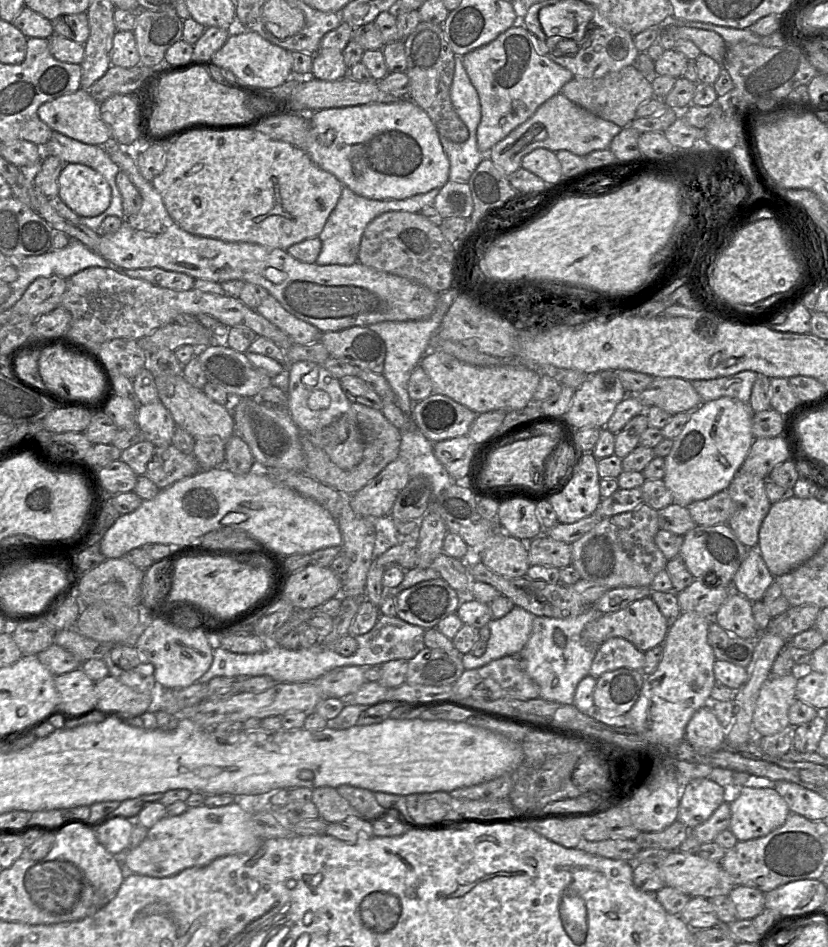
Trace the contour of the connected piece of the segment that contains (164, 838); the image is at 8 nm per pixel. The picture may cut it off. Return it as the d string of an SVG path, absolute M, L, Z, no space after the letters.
M237 803L218 807L188 808L178 816L165 816L148 829L146 839L139 846L128 849L124 853L123 868L128 873L166 878L175 876L187 869L206 866L224 856L248 853L252 849L258 848L263 841L251 831L251 816L252 814L245 811Z

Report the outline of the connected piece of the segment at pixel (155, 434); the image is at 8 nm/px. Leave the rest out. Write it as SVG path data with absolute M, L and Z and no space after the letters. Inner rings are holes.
M159 400L137 409L137 427L144 440L151 442L155 447L165 447L172 444L176 423Z

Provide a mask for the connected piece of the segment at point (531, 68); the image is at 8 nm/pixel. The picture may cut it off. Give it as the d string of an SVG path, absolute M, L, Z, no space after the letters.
M512 26L490 43L462 57L468 77L479 95L481 120L476 136L478 149L484 155L574 78L571 71L536 51L538 39L524 26Z

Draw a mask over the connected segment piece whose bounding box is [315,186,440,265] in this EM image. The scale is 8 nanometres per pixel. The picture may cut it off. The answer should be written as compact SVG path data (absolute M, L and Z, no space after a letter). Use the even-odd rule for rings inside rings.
M343 186L337 205L330 213L323 230L318 236L322 242L322 248L315 263L318 265L352 265L358 262L362 235L366 226L374 218L389 211L420 213L425 206L433 205L439 190L440 188L435 188L427 193L417 194L403 200L374 200L359 196L348 187Z

